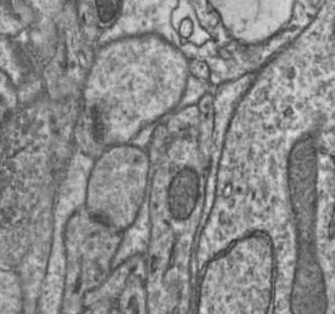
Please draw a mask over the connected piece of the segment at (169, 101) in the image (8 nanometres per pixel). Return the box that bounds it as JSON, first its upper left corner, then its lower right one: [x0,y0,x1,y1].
[83,34,189,148]

